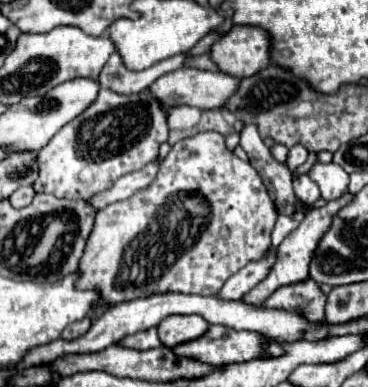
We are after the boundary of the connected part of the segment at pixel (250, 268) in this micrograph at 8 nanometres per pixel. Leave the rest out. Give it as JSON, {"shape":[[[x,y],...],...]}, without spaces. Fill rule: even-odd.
{"shape":[[[272,249],[268,257],[248,263],[244,269],[232,275],[232,279],[224,283],[224,287],[218,291],[220,299],[242,299],[252,287],[256,287],[268,275],[274,261],[276,261],[276,249]]]}

